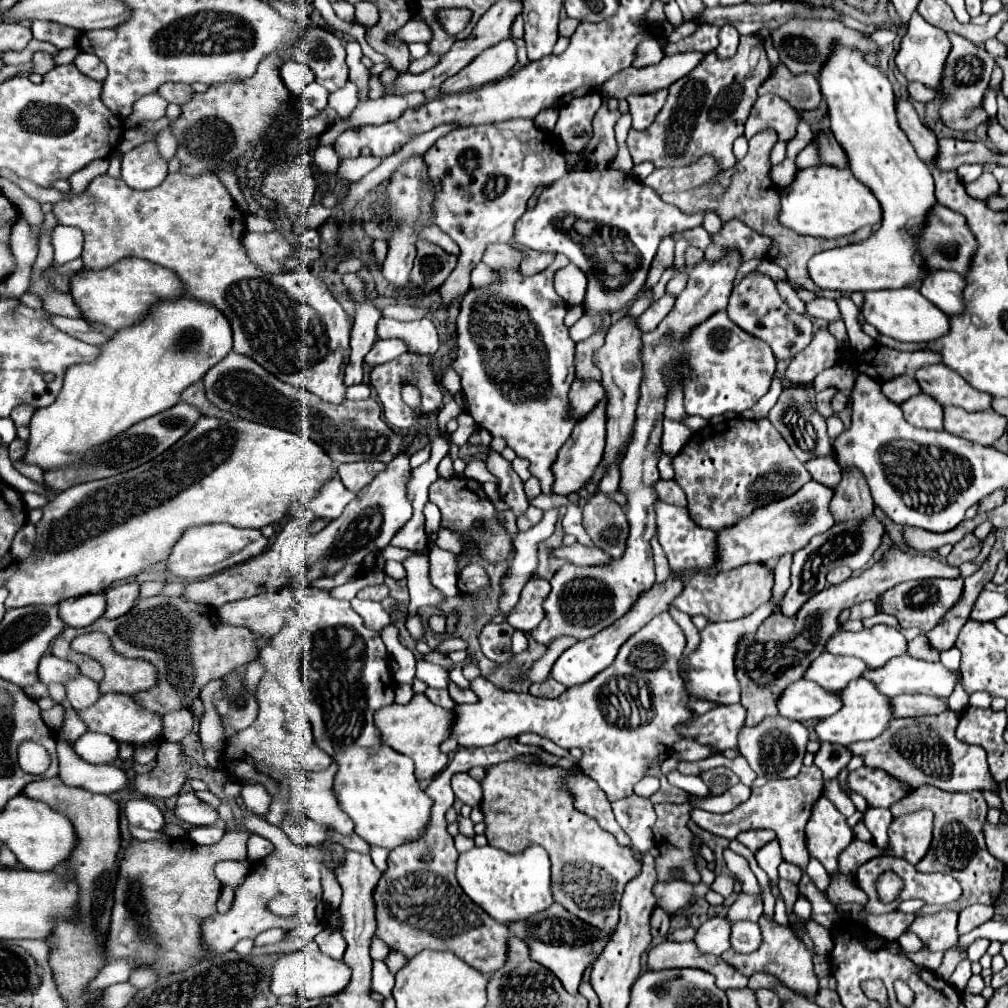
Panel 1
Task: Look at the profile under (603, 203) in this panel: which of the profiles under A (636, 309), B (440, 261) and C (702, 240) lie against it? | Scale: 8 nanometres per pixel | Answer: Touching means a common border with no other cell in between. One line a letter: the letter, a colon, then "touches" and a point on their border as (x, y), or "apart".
A: touches (633, 300)
B: apart
C: touches (683, 229)

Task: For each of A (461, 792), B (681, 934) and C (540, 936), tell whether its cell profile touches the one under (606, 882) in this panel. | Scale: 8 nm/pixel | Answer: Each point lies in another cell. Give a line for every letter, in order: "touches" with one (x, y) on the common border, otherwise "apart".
A: touches (482, 792)
B: apart
C: touches (582, 919)

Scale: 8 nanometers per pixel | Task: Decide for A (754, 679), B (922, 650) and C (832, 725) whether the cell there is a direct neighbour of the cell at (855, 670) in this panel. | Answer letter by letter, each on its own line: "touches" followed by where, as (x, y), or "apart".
A: touches (813, 661)
B: apart
C: touches (849, 682)

